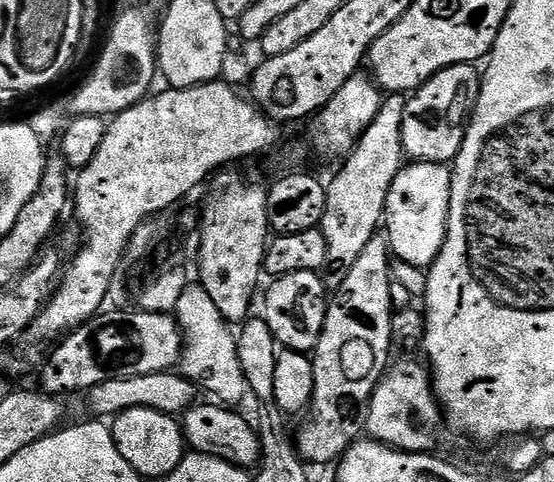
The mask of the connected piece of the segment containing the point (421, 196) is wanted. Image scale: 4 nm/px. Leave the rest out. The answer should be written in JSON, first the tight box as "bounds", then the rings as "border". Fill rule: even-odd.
{"bounds":[385,161,451,270],"border":[[[428,161],[404,164],[387,196],[385,236],[391,243],[391,252],[396,258],[413,267],[426,270],[437,259],[447,238],[447,220],[451,207],[451,174],[447,165],[434,165]]]}

